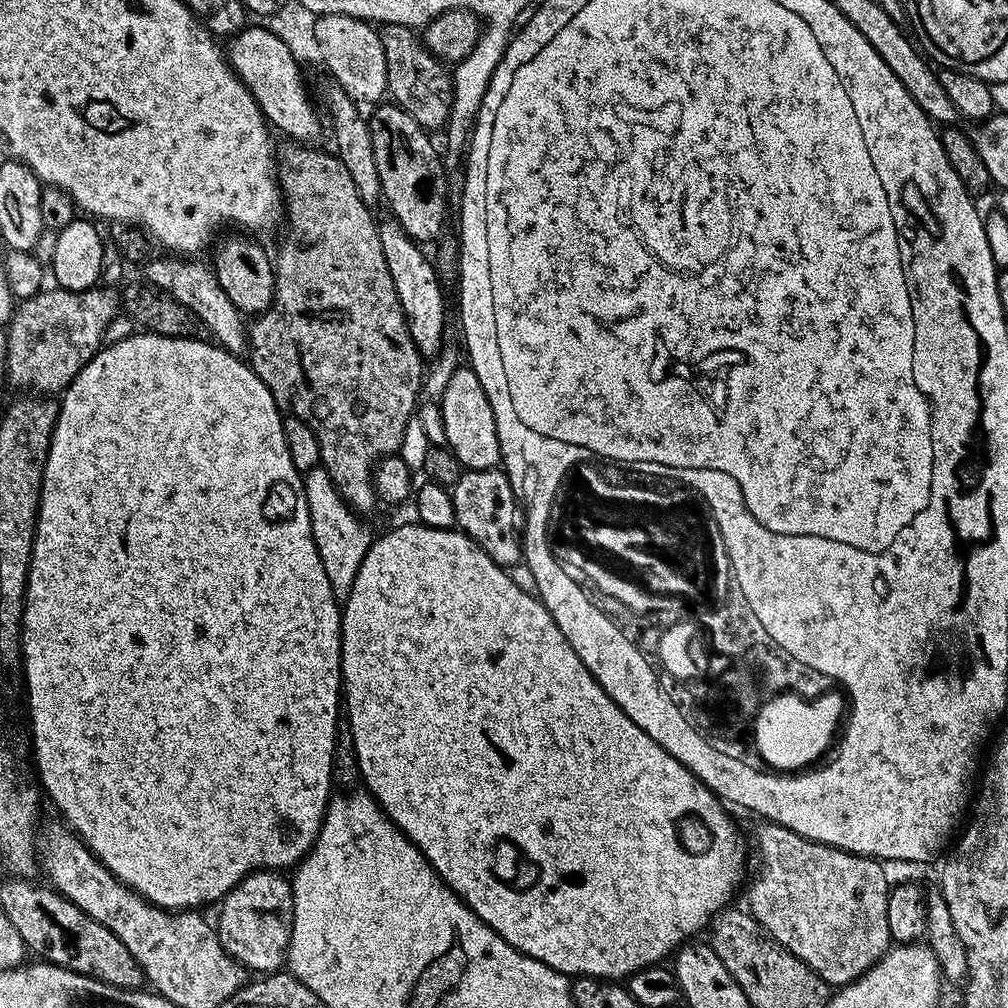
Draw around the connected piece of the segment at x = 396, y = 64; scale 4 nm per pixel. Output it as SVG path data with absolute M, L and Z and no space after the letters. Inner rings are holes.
M386 23L377 27L379 41L386 54L389 97L406 110L426 130L447 125L452 107L452 85L447 67L425 46L411 25Z

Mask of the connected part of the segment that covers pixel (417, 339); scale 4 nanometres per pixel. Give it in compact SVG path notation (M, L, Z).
M385 218L379 221L382 254L386 254L386 267L390 269L390 278L394 278L394 290L398 290L398 302L410 330L410 338L420 351L421 357L439 357L444 344L444 292L445 285L440 283L435 263L423 252L421 245L408 237L406 230L398 221Z

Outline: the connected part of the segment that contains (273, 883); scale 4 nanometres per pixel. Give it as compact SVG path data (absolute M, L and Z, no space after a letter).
M276 870L251 872L219 901L219 908L220 917L215 918L214 927L222 946L237 963L252 974L271 974L285 967L294 914L292 886L287 875Z

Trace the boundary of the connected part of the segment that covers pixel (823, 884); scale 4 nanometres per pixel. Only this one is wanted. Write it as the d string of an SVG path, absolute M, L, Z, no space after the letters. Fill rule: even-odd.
M771 822L757 824L760 824L756 828L756 848L760 851L760 869L756 872L756 881L748 888L747 911L752 914L769 936L775 939L785 950L789 951L790 954L796 955L806 964L809 970L816 972L829 986L853 984L859 976L866 975L884 957L884 953L888 951L893 943L886 916L890 881L888 882L888 876L884 873L885 865L870 856L859 856L857 852L847 852L829 844L819 844L817 840L806 840L797 832L791 832L789 828L783 828L780 824Z

